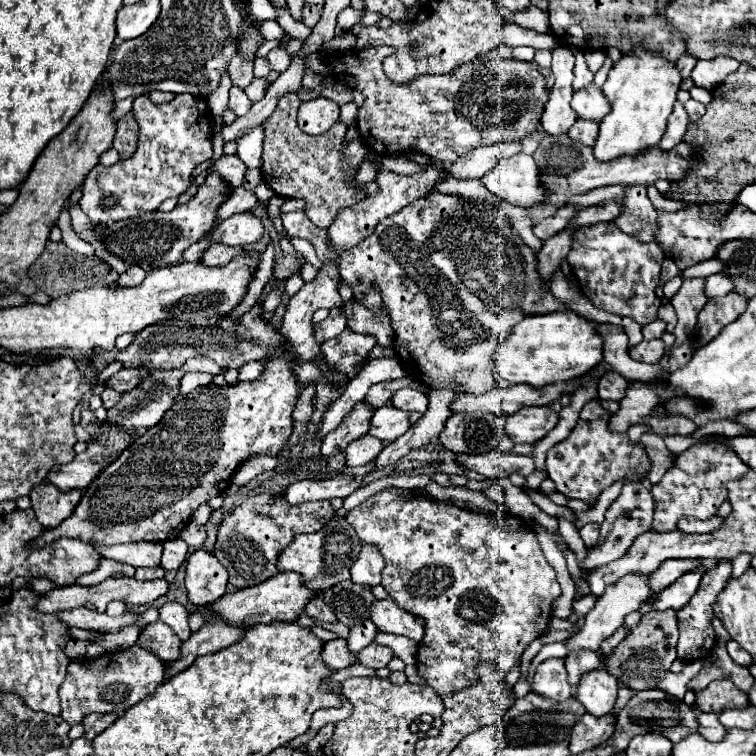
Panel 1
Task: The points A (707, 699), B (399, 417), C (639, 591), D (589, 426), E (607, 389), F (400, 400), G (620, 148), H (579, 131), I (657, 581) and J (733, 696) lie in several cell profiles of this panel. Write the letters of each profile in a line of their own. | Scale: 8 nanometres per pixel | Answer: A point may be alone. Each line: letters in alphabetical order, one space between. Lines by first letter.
A J
B
C
D
E
F
G
H
I

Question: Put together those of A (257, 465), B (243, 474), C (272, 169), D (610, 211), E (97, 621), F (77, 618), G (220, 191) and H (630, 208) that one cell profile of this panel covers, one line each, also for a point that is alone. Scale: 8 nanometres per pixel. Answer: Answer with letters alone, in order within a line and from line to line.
A B
C
D
E F
G
H

